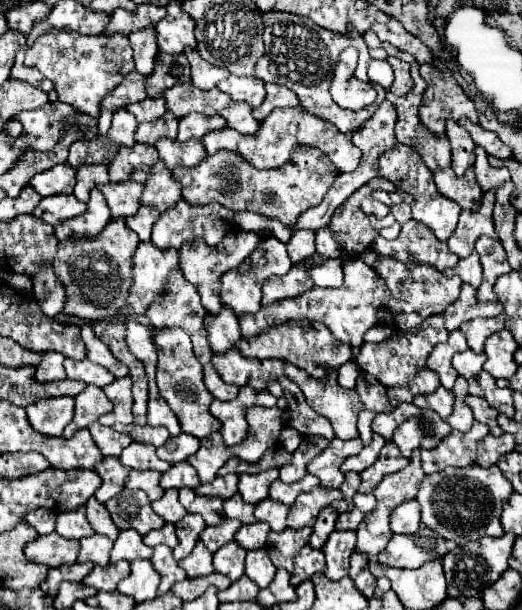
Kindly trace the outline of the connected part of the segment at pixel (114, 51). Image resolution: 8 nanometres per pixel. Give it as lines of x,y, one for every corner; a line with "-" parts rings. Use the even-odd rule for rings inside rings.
57,28
41,34
35,40
35,44
27,50
25,64
37,66
41,74
53,82
59,102
65,102
93,118
99,116
103,96
111,92
111,88
115,88
115,84
119,84
119,80
123,80
123,76
135,68
131,44
125,34
83,36
79,32
67,32
-
37,48
47,50
41,50
41,54
37,54

